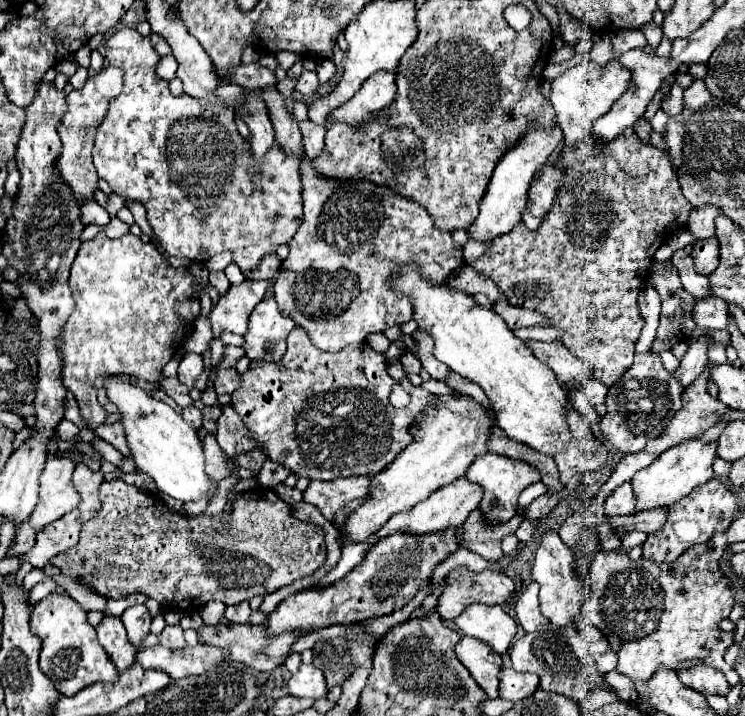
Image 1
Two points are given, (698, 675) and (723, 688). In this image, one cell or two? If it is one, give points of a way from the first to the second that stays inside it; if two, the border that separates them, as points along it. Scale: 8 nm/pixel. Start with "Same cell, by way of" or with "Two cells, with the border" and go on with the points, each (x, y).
Same cell, by way of (712, 680)

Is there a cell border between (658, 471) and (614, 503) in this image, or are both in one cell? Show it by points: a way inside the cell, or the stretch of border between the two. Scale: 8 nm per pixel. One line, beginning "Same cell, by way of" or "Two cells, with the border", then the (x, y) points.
Two cells, with the border (631, 481), (634, 484), (634, 491), (636, 492), (637, 503), (635, 512)

